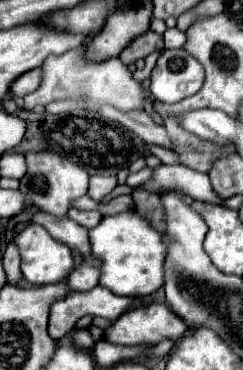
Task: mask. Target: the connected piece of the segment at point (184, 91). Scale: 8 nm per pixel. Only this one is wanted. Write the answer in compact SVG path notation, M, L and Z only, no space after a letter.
M165 50L151 72L151 94L165 104L181 102L203 84L203 66L185 50Z

